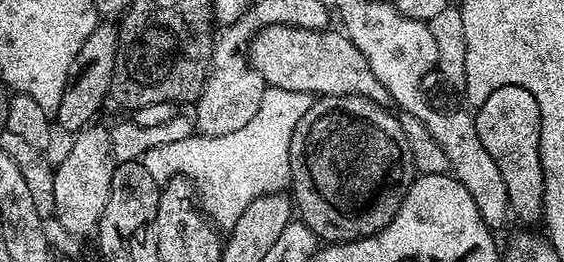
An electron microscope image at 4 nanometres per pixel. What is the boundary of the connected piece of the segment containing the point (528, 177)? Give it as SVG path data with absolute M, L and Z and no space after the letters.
M503 86L481 106L475 107L474 117L478 128L478 140L482 140L486 152L498 164L502 181L506 184L511 213L524 222L539 223L544 217L544 173L540 159L540 105L526 88Z

